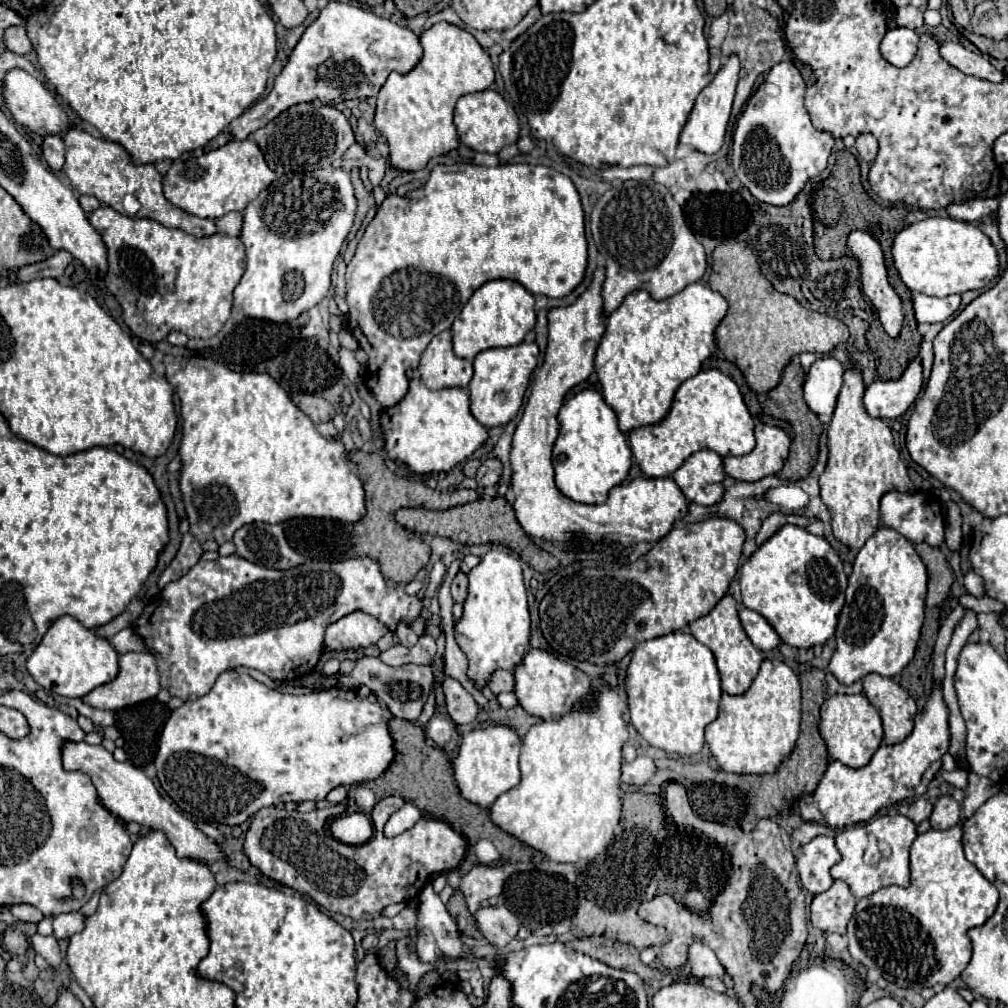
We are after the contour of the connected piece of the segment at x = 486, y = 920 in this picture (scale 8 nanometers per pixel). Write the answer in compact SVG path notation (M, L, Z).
M481 907L475 919L485 939L495 947L507 947L517 937L519 921L505 907Z

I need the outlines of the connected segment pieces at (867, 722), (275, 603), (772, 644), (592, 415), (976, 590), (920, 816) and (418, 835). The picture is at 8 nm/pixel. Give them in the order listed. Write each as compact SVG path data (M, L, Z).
M833 695L821 707L821 737L825 739L829 759L841 761L851 769L865 767L883 743L883 721L877 707L863 695Z
M229 555L215 561L201 559L179 581L169 583L161 591L159 599L151 603L133 623L133 629L151 649L161 655L157 659L161 685L169 689L171 695L181 697L183 701L193 701L207 695L223 671L239 665L283 681L313 673L323 651L325 629L351 611L363 611L377 617L389 631L395 631L399 623L411 625L419 617L421 609L423 601L417 595L407 595L401 585L389 585L389 581L381 575L379 563L369 557L355 557L339 563L309 561L293 567L291 571L279 571L259 567L237 555Z
M741 607L739 609L739 619L741 619L741 625L743 625L745 633L749 635L749 639L753 641L753 645L757 649L771 651L781 643L779 635L773 631L773 627L767 623L767 619L761 617L757 611Z
M585 389L571 397L559 411L561 431L555 441L553 467L559 491L577 503L603 503L611 487L619 485L631 467L631 449L619 431L615 411L603 403L603 395Z
M969 571L969 573L965 575L965 589L967 589L971 595L975 595L975 597L983 597L983 595L985 595L985 593L983 593L983 581L981 581L981 577L975 575L973 571Z
M915 799L915 801L905 801L899 805L899 813L909 817L915 823L921 823L925 819L931 817L933 811L933 803L929 803L927 799Z
M401 797L381 799L375 805L373 815L371 815L373 837L363 845L345 845L345 843L337 841L327 831L327 817L343 813L343 805L335 805L329 809L315 809L309 813L299 813L299 811L289 813L279 807L265 807L259 813L255 813L251 819L251 827L245 835L245 855L251 861L251 865L255 869L259 869L265 877L269 877L277 883L283 883L299 893L309 895L315 903L323 905L329 911L343 913L353 919L377 919L377 917L381 917L381 911L385 907L389 907L393 903L409 901L415 895L419 895L421 889L425 887L429 875L451 871L451 869L459 867L459 863L467 851L467 843L461 833L457 833L449 823L445 823L441 819L431 819L431 817L429 819L421 817L405 833L401 833L393 839L387 839L383 835L383 825L401 807L403 807Z

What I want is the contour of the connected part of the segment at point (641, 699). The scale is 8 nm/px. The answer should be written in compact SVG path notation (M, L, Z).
M679 631L639 643L627 667L625 691L629 695L631 723L651 747L663 749L665 753L677 753L683 757L701 753L705 745L705 727L717 719L719 699L723 695L721 677L709 647L699 643L691 633L679 633Z

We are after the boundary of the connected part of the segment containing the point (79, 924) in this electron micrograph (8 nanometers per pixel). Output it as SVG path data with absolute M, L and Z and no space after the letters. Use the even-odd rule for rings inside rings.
M63 913L63 915L57 915L53 919L53 937L57 941L61 939L69 939L71 935L83 931L85 927L85 917L81 913Z

